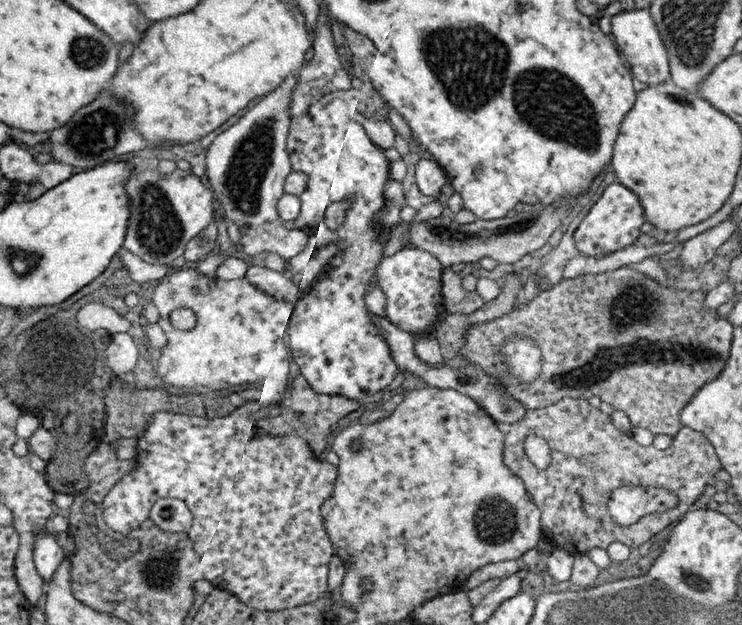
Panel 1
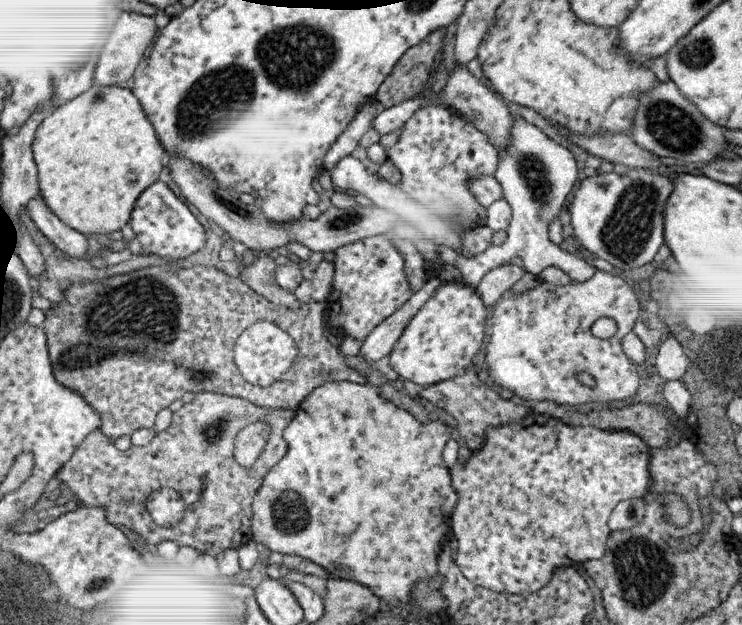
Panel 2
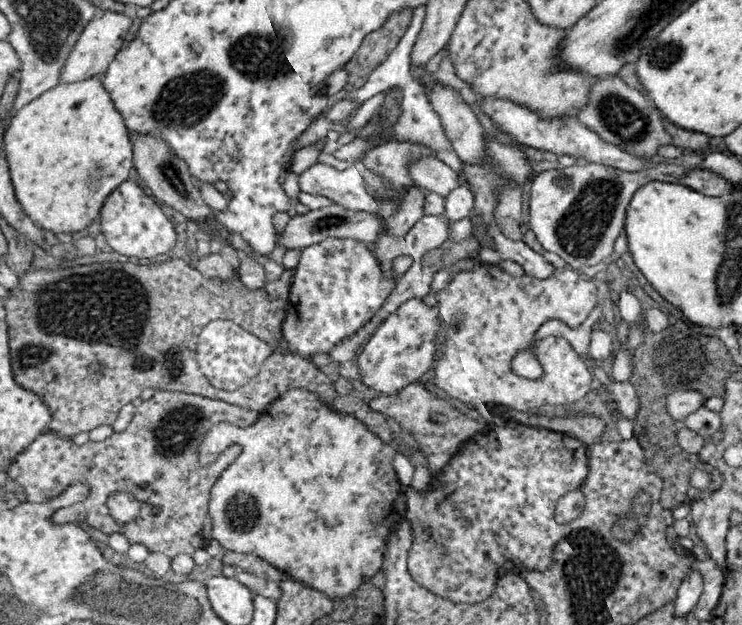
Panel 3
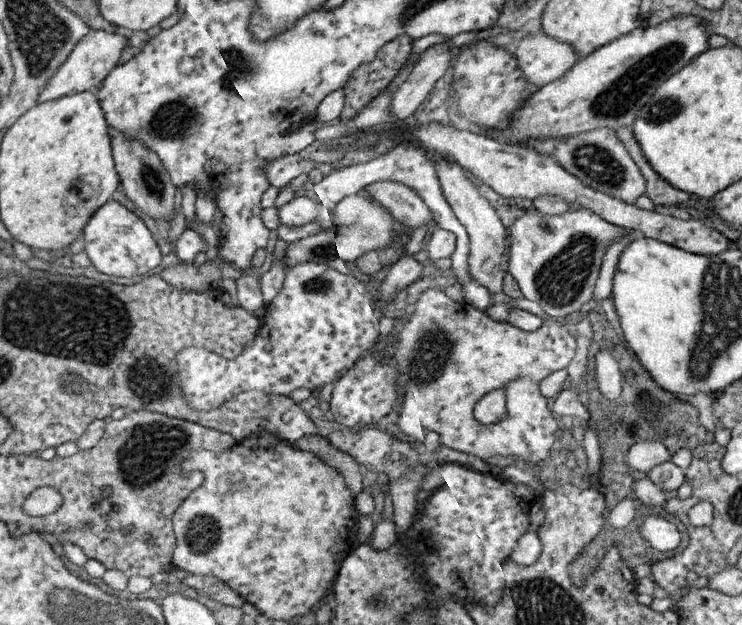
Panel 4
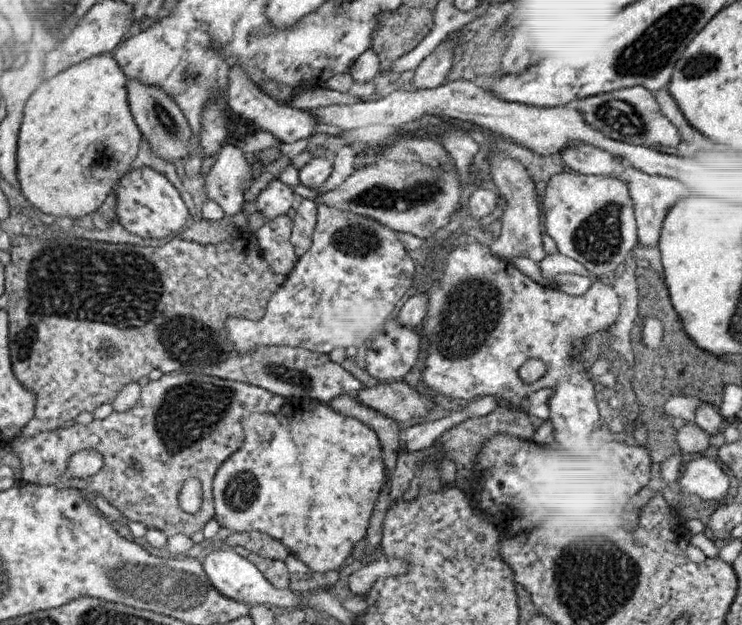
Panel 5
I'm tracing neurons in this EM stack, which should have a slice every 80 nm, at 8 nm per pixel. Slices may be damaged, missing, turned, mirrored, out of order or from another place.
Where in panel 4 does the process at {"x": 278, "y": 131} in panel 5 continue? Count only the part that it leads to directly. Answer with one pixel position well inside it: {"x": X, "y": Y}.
{"x": 279, "y": 173}

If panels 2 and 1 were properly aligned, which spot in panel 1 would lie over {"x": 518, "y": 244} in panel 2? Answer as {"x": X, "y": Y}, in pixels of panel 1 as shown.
{"x": 268, "y": 233}

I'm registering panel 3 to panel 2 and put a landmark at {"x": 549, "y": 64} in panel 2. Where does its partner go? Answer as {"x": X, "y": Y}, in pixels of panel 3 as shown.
{"x": 512, "y": 59}

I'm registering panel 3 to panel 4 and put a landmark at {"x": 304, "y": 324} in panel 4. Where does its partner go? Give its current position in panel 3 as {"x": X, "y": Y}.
{"x": 328, "y": 292}

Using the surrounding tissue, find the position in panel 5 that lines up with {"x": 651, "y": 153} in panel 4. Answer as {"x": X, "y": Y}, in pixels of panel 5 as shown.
{"x": 683, "y": 107}

